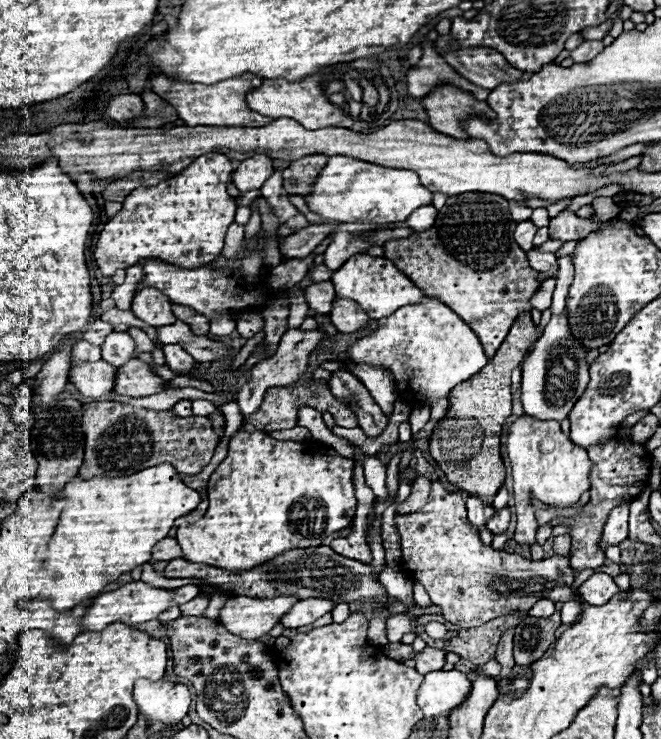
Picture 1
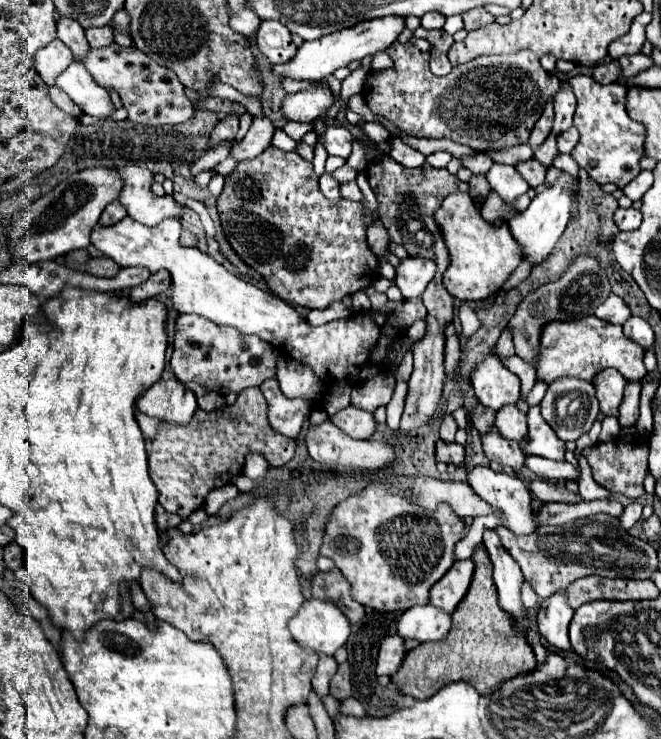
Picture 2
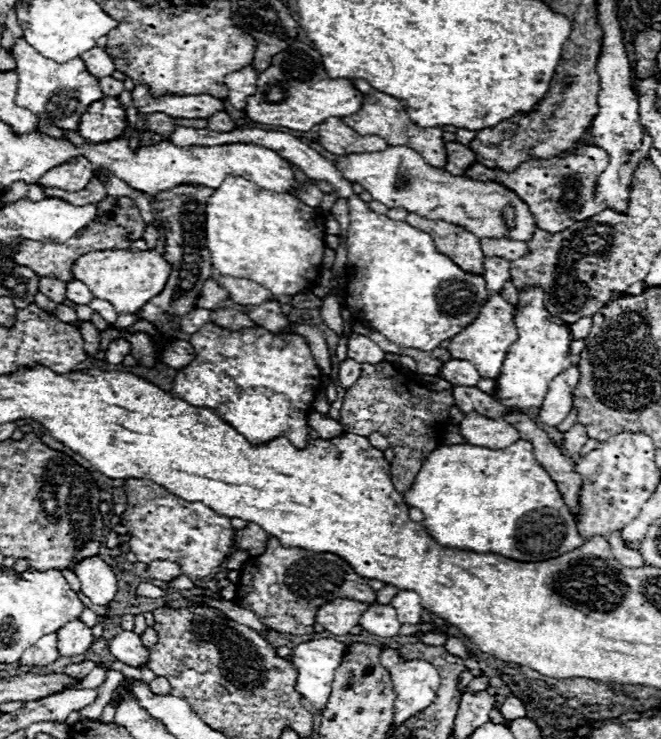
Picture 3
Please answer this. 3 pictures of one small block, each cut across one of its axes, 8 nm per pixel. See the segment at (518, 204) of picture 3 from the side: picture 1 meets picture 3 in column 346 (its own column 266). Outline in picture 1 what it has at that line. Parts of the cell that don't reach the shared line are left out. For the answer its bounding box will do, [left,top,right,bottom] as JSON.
[232,154,274,192]

